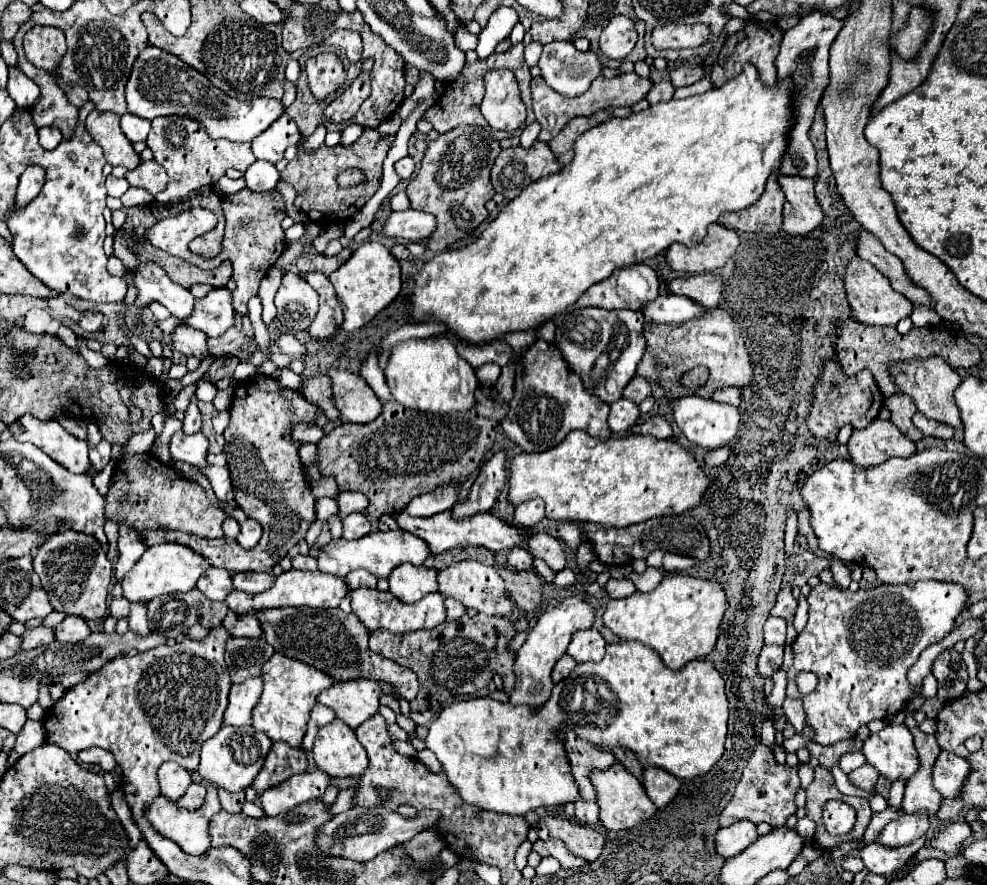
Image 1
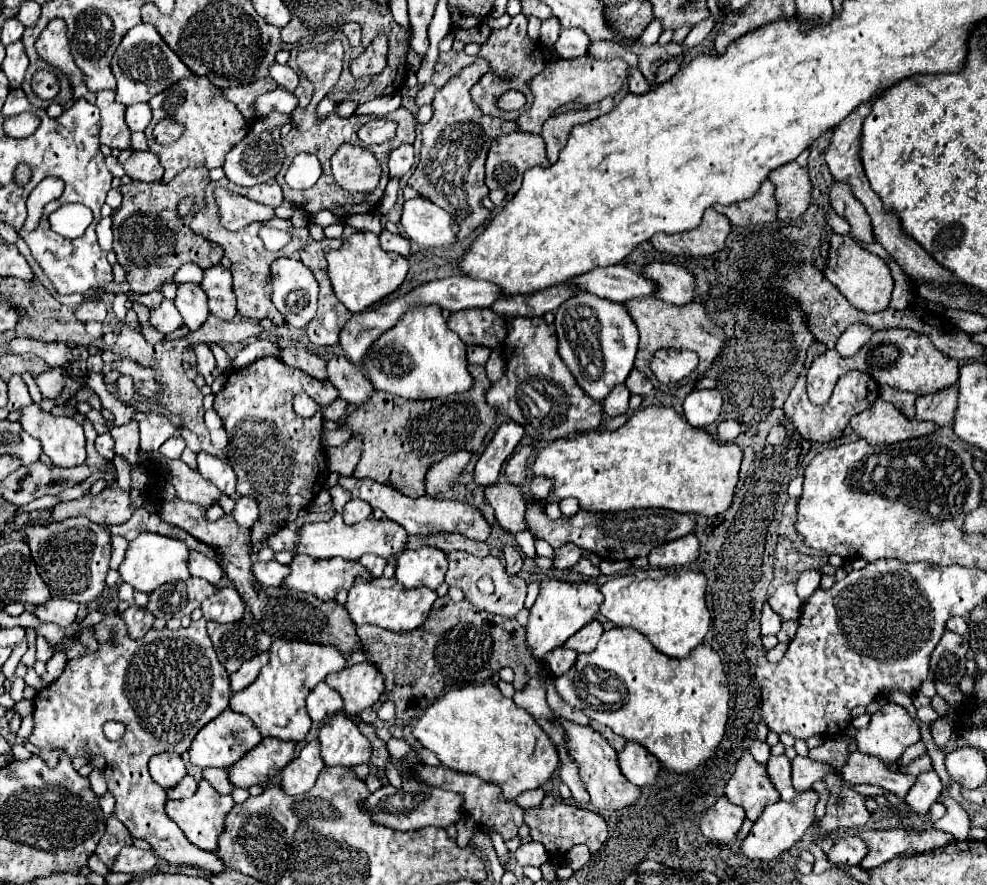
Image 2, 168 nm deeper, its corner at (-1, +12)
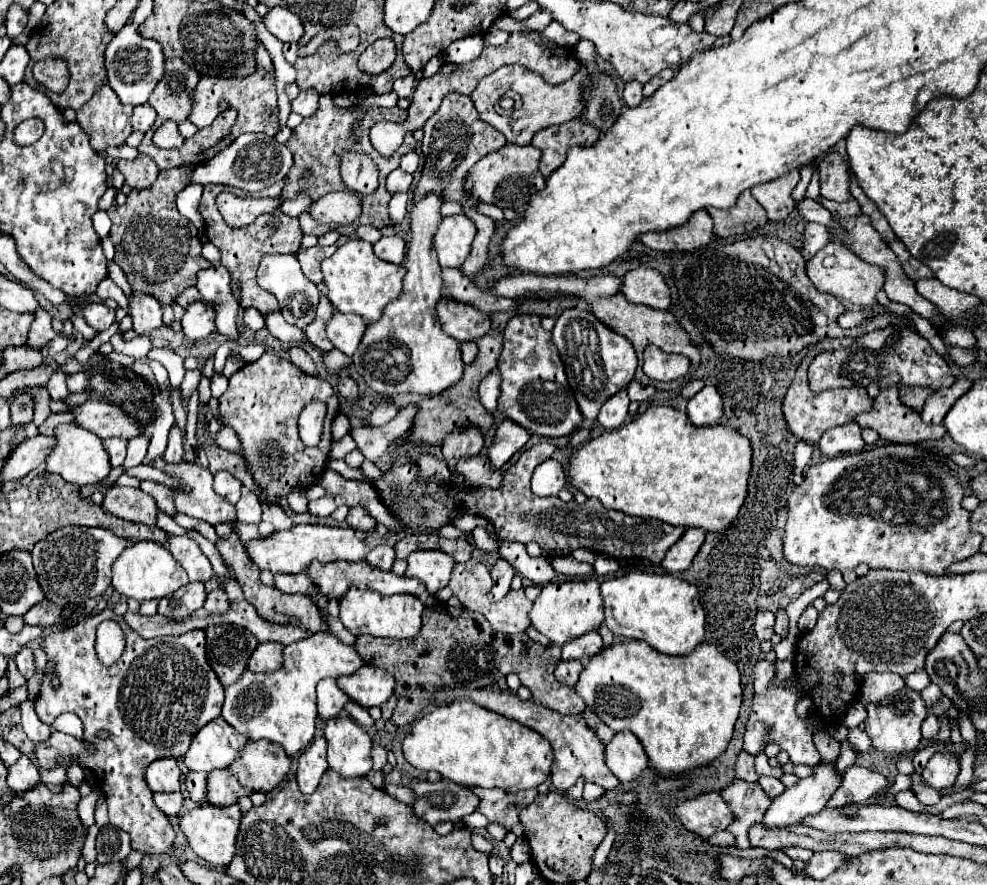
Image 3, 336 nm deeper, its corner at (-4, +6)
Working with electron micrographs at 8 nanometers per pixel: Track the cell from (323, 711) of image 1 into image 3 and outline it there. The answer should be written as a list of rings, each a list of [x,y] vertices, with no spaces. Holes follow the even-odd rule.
[[[326,678],[316,688],[318,694],[318,718],[330,720],[340,714],[344,704],[350,700],[338,686],[334,678]]]

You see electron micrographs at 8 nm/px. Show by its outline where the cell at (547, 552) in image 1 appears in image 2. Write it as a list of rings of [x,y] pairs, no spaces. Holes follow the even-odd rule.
[[[495,482],[495,484],[485,486],[483,492],[485,492],[487,502],[495,508],[497,522],[505,530],[509,530],[509,532],[527,530],[527,526],[523,524],[525,500],[517,486],[509,484],[509,482]]]

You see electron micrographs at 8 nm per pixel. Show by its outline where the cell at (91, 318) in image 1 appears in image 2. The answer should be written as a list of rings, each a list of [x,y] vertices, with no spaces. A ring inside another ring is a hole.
[[[93,298],[93,300],[85,300],[83,304],[79,304],[77,310],[75,310],[75,316],[77,316],[77,320],[81,320],[81,322],[87,322],[87,320],[103,322],[105,316],[107,316],[107,308],[105,308],[103,300]]]

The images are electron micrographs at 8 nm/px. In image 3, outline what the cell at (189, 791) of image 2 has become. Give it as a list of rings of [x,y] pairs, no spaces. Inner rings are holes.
[[[162,792],[162,794],[154,794],[154,802],[166,816],[174,818],[174,816],[178,816],[178,812],[184,806],[184,796],[182,796],[182,792],[170,792],[170,794]]]

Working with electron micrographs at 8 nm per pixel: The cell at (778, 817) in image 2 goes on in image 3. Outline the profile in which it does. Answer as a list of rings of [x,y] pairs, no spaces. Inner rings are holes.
[[[820,762],[820,764],[816,766],[816,770],[814,770],[812,776],[800,780],[800,782],[798,782],[796,786],[792,786],[792,788],[786,788],[784,794],[780,794],[780,796],[776,796],[776,798],[772,800],[770,808],[768,808],[766,814],[764,814],[762,824],[764,824],[766,828],[786,828],[786,826],[800,824],[804,818],[818,814],[818,812],[826,806],[826,802],[830,800],[830,796],[836,792],[838,784],[840,784],[840,776],[834,772],[834,764],[824,764],[824,762]]]

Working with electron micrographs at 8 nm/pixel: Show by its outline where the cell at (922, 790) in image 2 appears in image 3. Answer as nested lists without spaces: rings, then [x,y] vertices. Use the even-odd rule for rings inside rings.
[[[934,754],[926,768],[920,772],[920,778],[928,788],[944,790],[956,782],[958,772],[960,766],[956,754]]]

